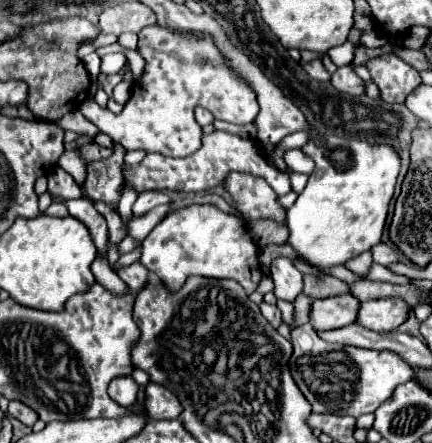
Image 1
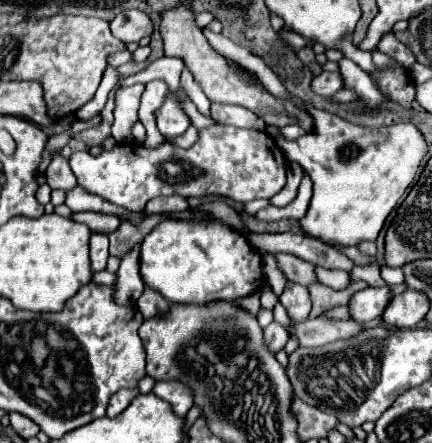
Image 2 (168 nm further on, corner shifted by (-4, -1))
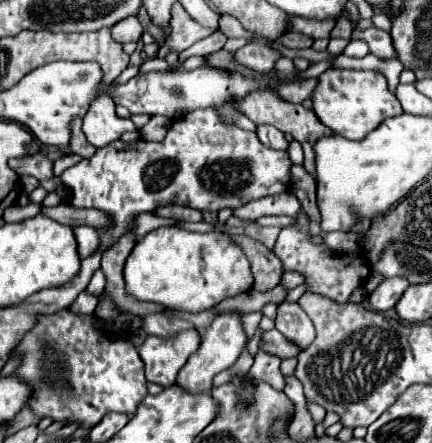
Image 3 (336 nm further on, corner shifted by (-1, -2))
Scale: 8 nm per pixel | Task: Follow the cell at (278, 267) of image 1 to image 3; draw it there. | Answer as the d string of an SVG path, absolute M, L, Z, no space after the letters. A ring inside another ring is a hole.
M281 303L277 307L275 327L285 335L287 341L299 347L299 351L305 351L309 343L315 339L315 327L311 319L305 315L305 311L297 303ZM287 315L291 315L291 321L285 319Z

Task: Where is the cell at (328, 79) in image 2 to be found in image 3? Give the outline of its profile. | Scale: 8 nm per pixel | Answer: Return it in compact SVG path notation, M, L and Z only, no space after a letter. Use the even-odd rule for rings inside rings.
M303 79L297 83L285 83L285 85L277 87L277 95L289 103L301 103L307 97L311 97L315 85L317 85L317 79Z

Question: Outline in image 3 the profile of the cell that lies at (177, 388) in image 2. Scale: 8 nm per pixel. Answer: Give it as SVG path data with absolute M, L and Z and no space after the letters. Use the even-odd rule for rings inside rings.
M231 311L231 313L217 315L213 319L213 323L201 333L201 345L189 357L185 367L181 369L181 373L177 377L177 385L181 385L187 391L209 391L213 377L225 369L229 369L239 359L245 345L247 345L247 333L245 333L243 323L241 323L241 313Z

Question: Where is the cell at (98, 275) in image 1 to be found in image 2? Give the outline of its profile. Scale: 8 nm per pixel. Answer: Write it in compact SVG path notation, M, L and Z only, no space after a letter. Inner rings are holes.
M92 234L92 238L90 238L92 272L104 270L106 260L108 260L108 238L106 238L106 234Z

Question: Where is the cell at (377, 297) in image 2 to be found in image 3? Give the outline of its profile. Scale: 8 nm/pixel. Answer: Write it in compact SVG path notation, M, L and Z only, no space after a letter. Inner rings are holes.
M405 277L383 279L381 285L369 295L369 307L373 307L375 311L389 311L389 309L393 309L407 287L409 287L409 281Z

